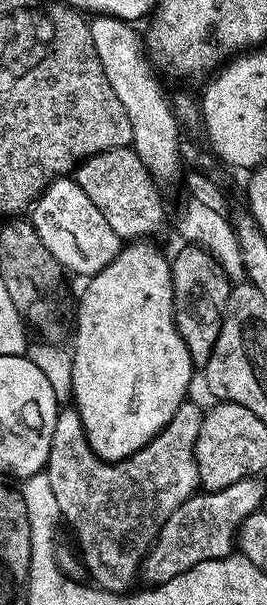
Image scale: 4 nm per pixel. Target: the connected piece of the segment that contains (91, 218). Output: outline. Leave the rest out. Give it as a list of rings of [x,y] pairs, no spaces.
[[[56,178],[47,185],[38,200],[29,210],[29,220],[36,228],[41,243],[49,247],[49,255],[57,259],[68,274],[80,273],[83,279],[89,279],[100,273],[119,254],[122,238],[113,231],[89,197],[72,178]]]

